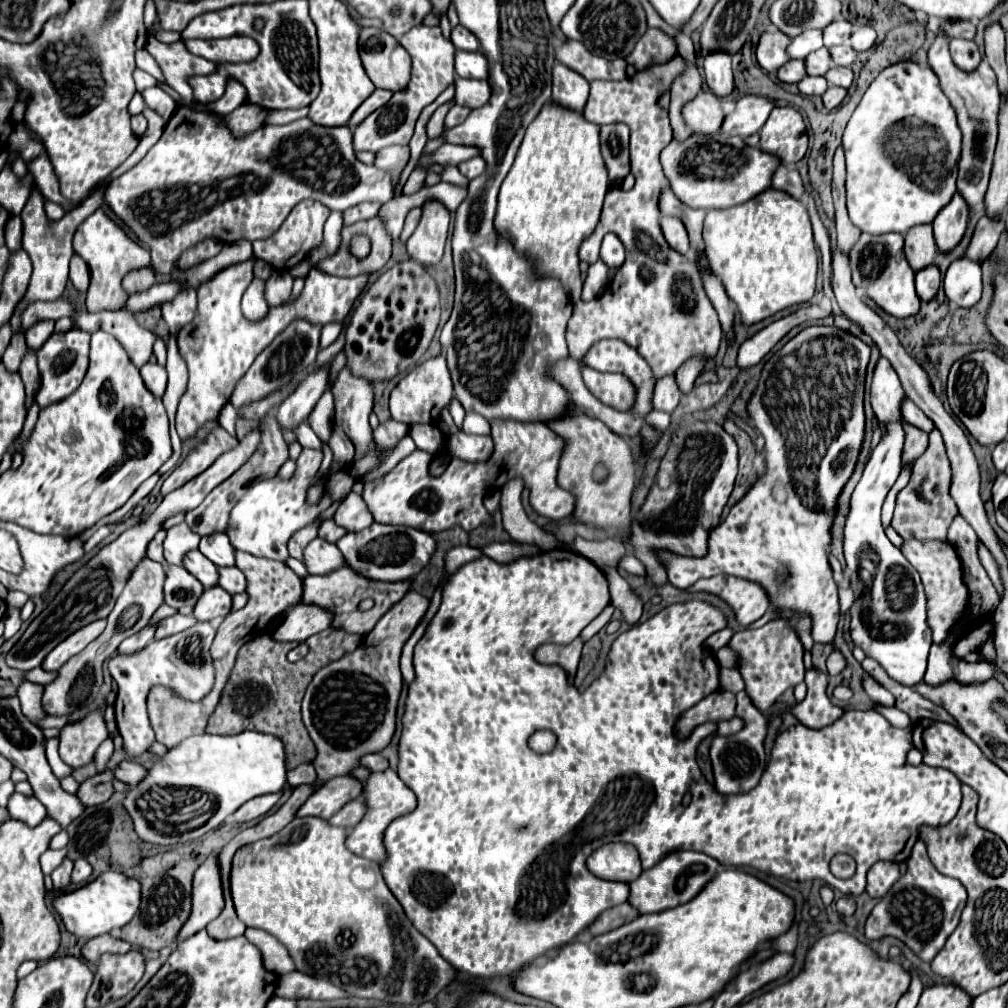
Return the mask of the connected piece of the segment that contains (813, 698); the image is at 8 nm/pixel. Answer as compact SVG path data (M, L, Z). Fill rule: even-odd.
M807 670L804 677L804 681L807 682L807 698L801 704L795 704L791 710L783 712L791 712L803 726L813 730L833 724L843 714L843 708L831 704L831 700L827 698L827 678L829 676L821 670Z

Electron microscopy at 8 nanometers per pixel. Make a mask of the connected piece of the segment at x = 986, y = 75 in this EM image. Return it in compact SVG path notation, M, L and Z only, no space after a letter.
M945 34L935 38L935 44L929 48L929 64L933 68L933 72L937 72L939 80L941 80L941 88L945 88L945 94L949 96L955 112L957 112L957 120L959 120L959 128L963 132L963 150L961 150L961 160L959 160L959 178L957 178L957 192L961 194L961 198L965 200L965 204L969 206L969 214L973 214L975 206L983 202L987 186L989 186L989 176L991 176L991 164L993 164L993 150L997 144L997 114L999 114L999 88L997 88L997 76L993 72L993 68L987 61L982 60L977 68L977 72L961 72L951 56L949 56L949 38Z

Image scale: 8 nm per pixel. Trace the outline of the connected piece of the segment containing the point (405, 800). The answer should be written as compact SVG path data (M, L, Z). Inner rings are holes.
M391 768L369 774L369 778L363 782L363 796L365 796L367 812L361 818L361 822L355 824L353 830L347 834L345 846L361 858L381 862L385 858L385 848L381 848L381 832L385 832L385 824L389 824L389 820L393 820L397 816L403 816L405 812L411 812L417 806L417 800L413 796L413 792L401 782L397 772L393 772Z

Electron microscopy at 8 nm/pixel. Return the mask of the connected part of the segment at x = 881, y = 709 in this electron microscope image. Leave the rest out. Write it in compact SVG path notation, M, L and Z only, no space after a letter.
M875 704L875 706L873 706L873 710L875 710L875 712L879 712L881 716L885 716L885 718L887 718L893 726L897 726L897 728L907 728L907 726L911 724L909 716L907 716L905 712L901 712L899 708L887 708L887 706Z

